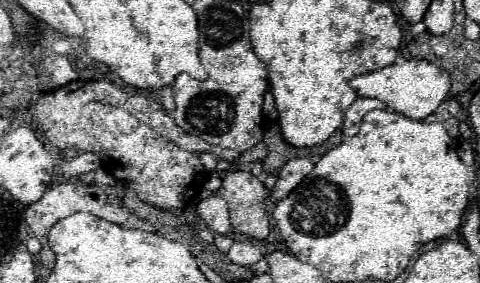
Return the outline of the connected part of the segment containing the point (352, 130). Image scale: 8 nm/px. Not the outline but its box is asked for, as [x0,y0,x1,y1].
[344,97,386,135]

